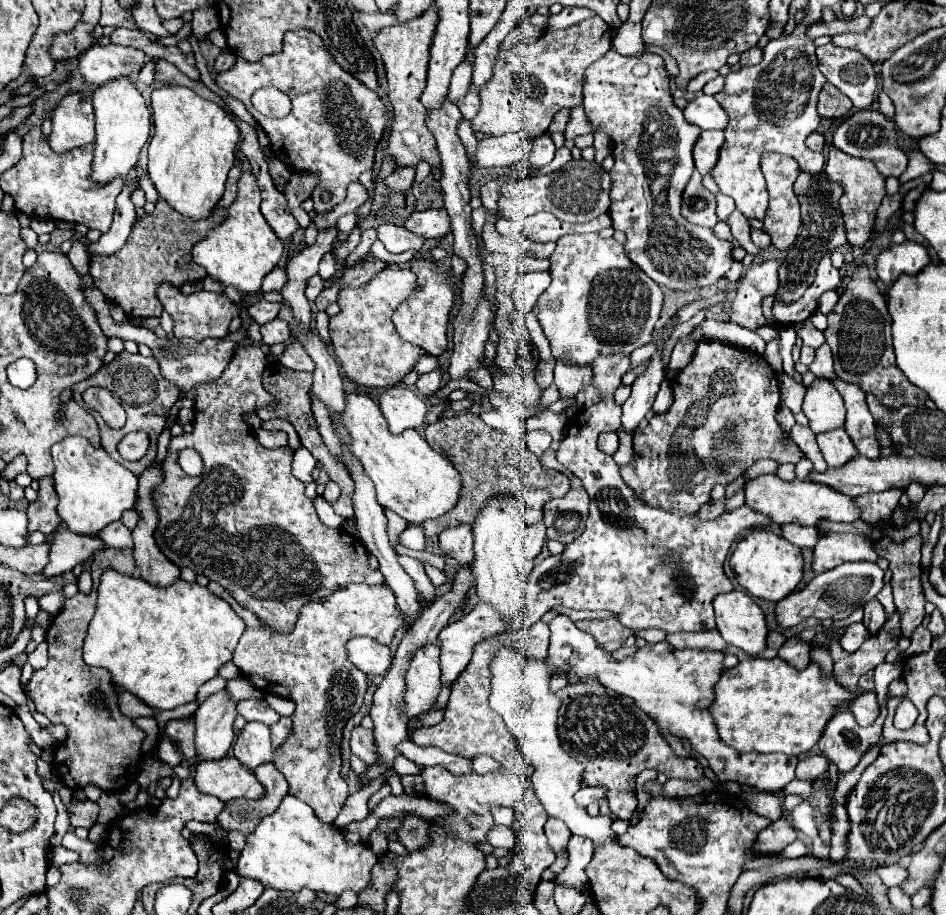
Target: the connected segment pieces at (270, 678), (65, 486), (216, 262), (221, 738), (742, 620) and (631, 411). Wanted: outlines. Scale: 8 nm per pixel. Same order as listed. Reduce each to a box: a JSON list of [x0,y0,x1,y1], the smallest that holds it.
[[207,582,403,822],[53,436,137,536],[193,188,283,294],[195,690,235,760],[715,592,767,656],[621,340,667,432]]

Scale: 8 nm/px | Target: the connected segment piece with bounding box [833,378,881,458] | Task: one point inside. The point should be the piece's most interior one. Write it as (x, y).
(859, 426)

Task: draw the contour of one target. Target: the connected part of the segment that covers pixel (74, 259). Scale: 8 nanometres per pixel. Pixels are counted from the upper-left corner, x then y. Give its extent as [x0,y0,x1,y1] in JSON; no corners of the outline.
[67,242,89,274]

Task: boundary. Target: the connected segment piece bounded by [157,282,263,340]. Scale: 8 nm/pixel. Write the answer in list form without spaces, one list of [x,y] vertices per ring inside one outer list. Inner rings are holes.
[[[163,282],[159,288],[157,288],[157,298],[159,302],[163,304],[163,310],[171,314],[175,326],[173,326],[173,334],[177,340],[181,338],[193,338],[193,340],[203,340],[203,338],[223,338],[227,336],[227,328],[229,328],[229,322],[233,318],[237,318],[241,314],[243,308],[249,308],[253,304],[257,304],[263,296],[263,290],[259,290],[257,294],[249,296],[249,298],[241,298],[239,304],[235,304],[233,300],[229,300],[229,296],[225,292],[207,292],[207,290],[199,290],[199,292],[193,292],[189,296],[181,294],[173,284],[169,282]]]

